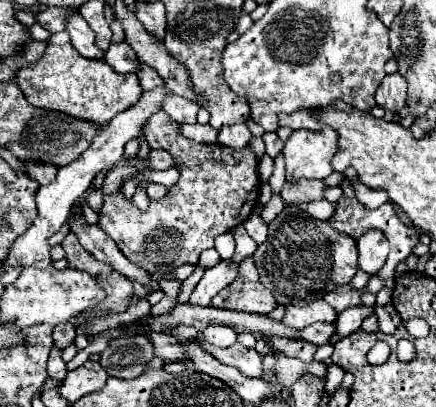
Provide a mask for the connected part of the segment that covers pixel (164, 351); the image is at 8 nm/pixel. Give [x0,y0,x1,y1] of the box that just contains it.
[149,333,189,361]

